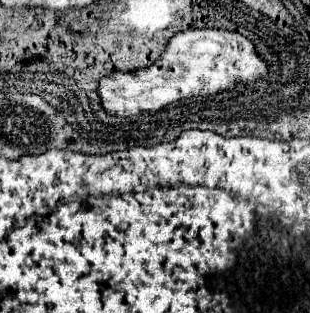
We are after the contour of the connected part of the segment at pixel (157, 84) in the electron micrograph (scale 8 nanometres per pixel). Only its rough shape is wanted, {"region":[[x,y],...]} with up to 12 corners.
{"region":[[226,29],[176,33],[162,55],[98,83],[130,117],[260,81],[268,63]]}

